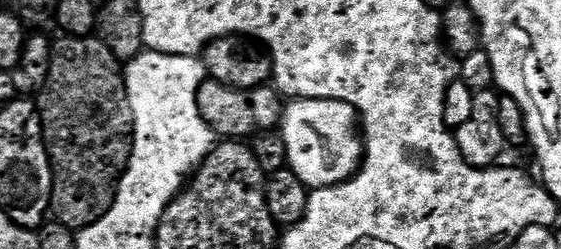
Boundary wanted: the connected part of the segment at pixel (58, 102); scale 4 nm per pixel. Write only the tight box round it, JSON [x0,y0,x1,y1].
[39,35,133,231]

